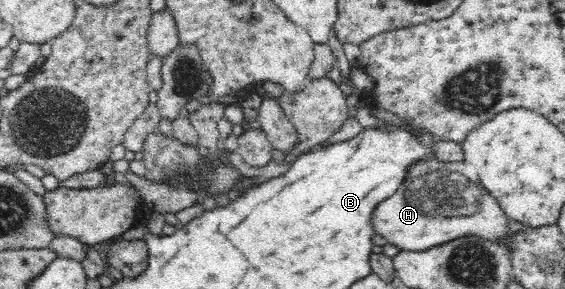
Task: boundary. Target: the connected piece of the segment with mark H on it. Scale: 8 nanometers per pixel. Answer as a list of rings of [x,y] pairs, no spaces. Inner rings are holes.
[[[438,142],[436,158],[426,158],[422,164],[416,164],[400,190],[387,199],[374,210],[372,225],[380,236],[402,251],[420,252],[468,235],[498,243],[510,253],[513,249],[516,233],[510,231],[512,220],[465,162],[461,143]]]

